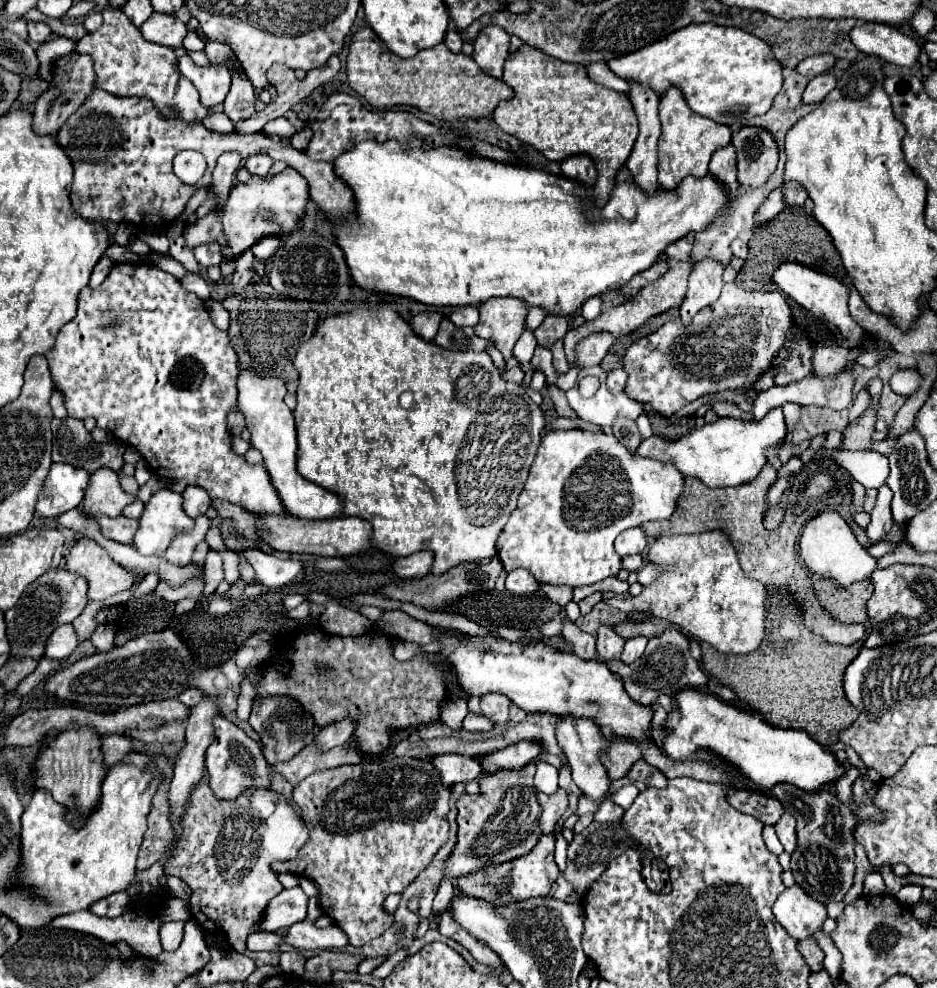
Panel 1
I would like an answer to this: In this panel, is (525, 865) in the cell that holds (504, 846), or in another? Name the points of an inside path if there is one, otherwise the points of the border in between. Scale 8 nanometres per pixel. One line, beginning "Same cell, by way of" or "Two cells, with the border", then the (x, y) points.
Two cells, with the border (486, 867), (487, 865), (503, 864), (514, 860), (514, 858), (518, 859), (520, 856), (529, 854), (536, 847), (536, 844), (539, 844), (539, 840)

